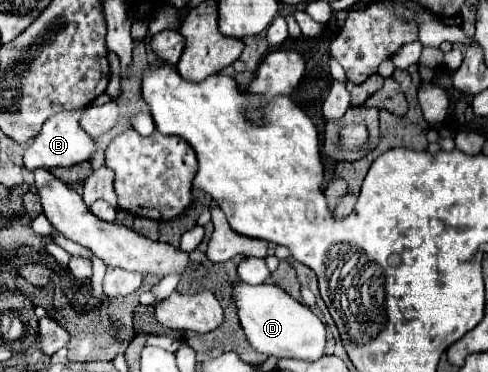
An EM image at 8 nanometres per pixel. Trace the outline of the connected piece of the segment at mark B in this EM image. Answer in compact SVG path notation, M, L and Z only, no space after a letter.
M66 110L60 112L52 118L48 118L48 122L42 126L40 134L32 140L32 144L26 148L24 152L24 166L28 170L36 170L36 168L56 168L56 166L74 166L74 164L82 164L82 162L90 162L96 154L96 140L86 134L80 126L80 118L82 118L84 110Z

